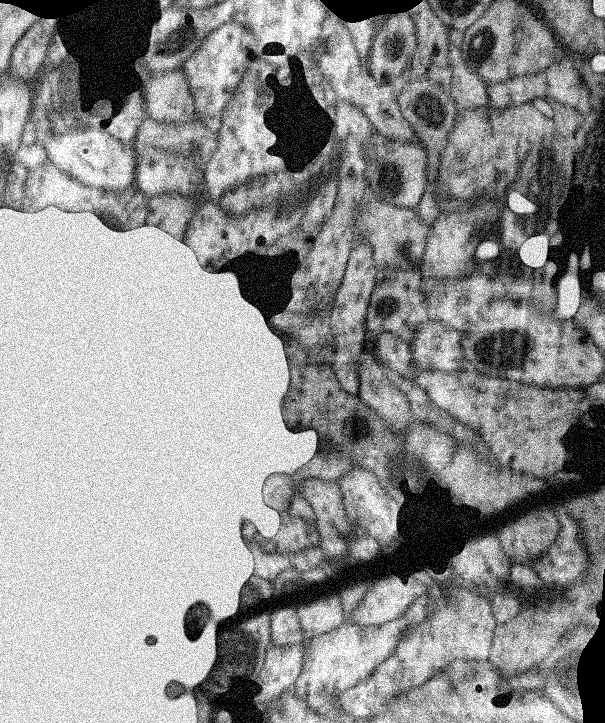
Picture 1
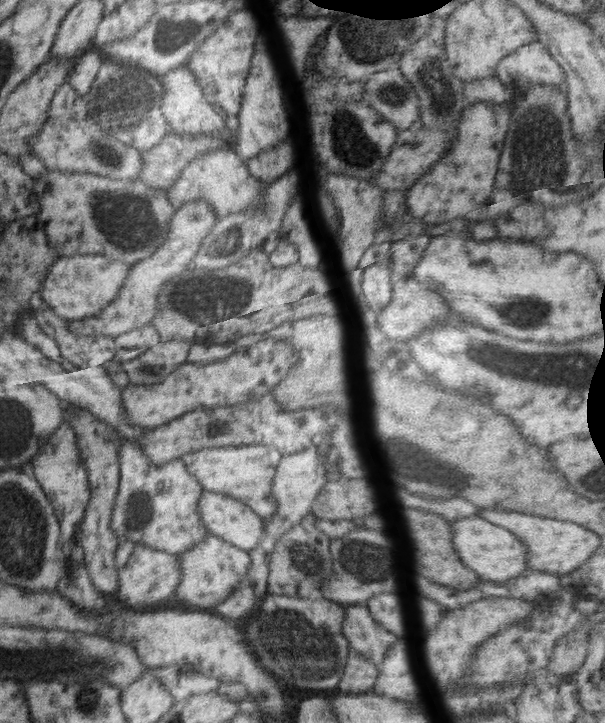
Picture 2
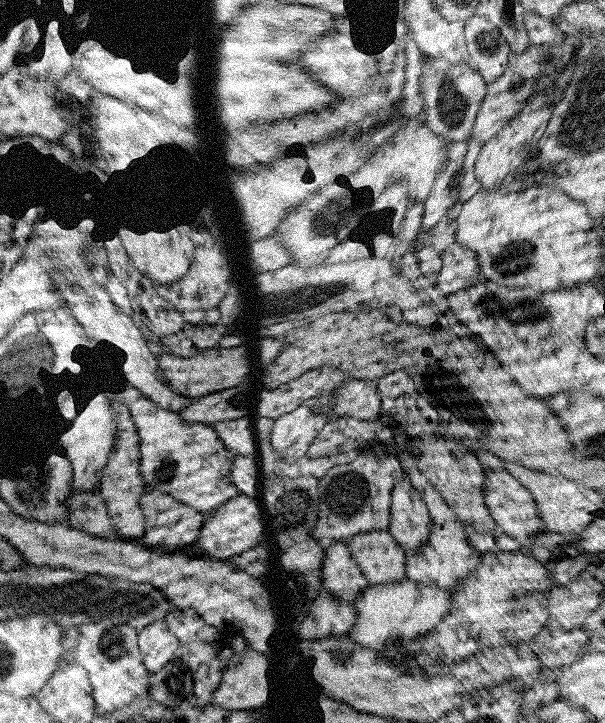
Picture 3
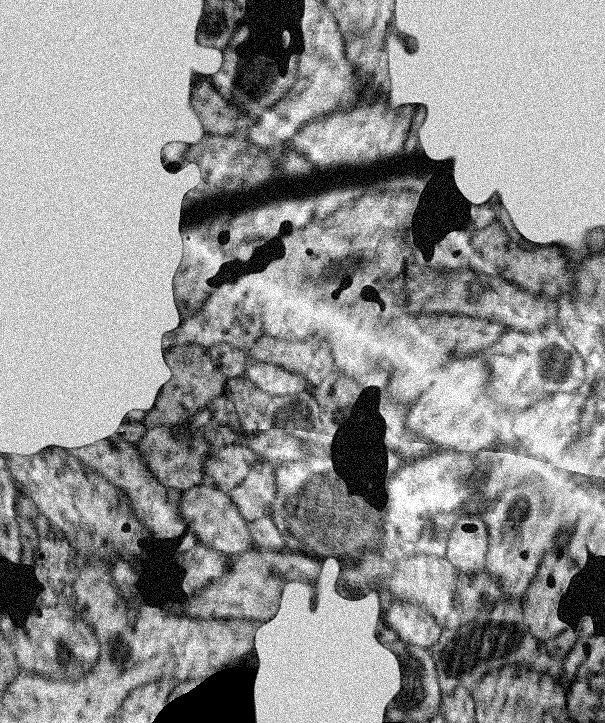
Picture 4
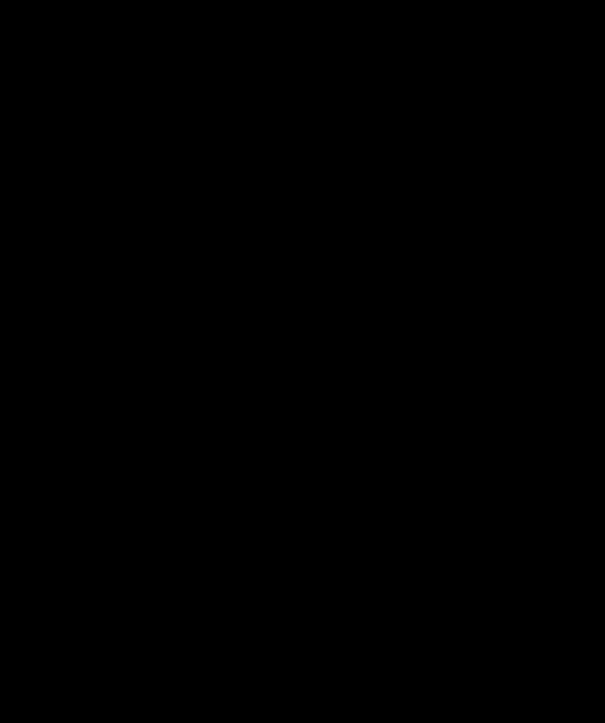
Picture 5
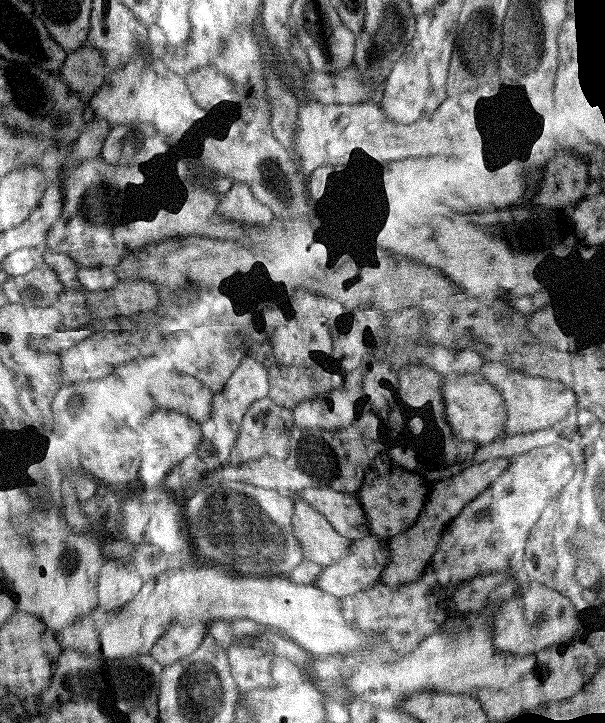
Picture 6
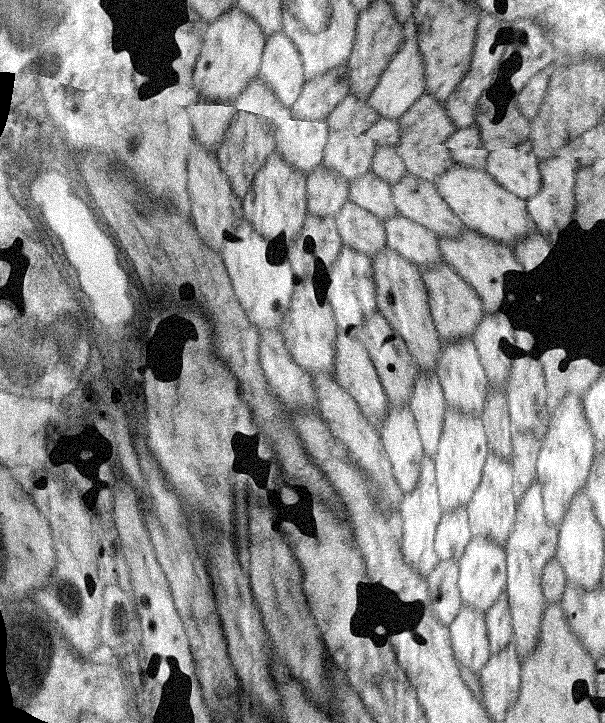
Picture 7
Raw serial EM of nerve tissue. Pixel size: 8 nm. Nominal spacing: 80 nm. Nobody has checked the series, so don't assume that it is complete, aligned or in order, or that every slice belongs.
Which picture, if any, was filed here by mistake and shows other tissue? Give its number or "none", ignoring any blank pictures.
7

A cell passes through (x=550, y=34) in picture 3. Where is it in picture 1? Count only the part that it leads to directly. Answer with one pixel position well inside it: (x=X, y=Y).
(x=469, y=92)

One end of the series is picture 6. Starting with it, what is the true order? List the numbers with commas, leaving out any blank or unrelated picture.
6, 4, 2, 3, 1

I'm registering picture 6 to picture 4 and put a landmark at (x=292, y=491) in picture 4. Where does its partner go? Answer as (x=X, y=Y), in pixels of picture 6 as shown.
(x=281, y=520)

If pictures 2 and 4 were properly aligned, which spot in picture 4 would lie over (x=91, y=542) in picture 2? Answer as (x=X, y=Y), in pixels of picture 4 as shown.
(x=596, y=384)

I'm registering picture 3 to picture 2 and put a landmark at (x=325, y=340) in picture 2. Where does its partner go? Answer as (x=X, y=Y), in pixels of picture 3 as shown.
(x=304, y=334)

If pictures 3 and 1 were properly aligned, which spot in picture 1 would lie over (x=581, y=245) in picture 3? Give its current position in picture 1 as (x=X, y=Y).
(x=572, y=344)

